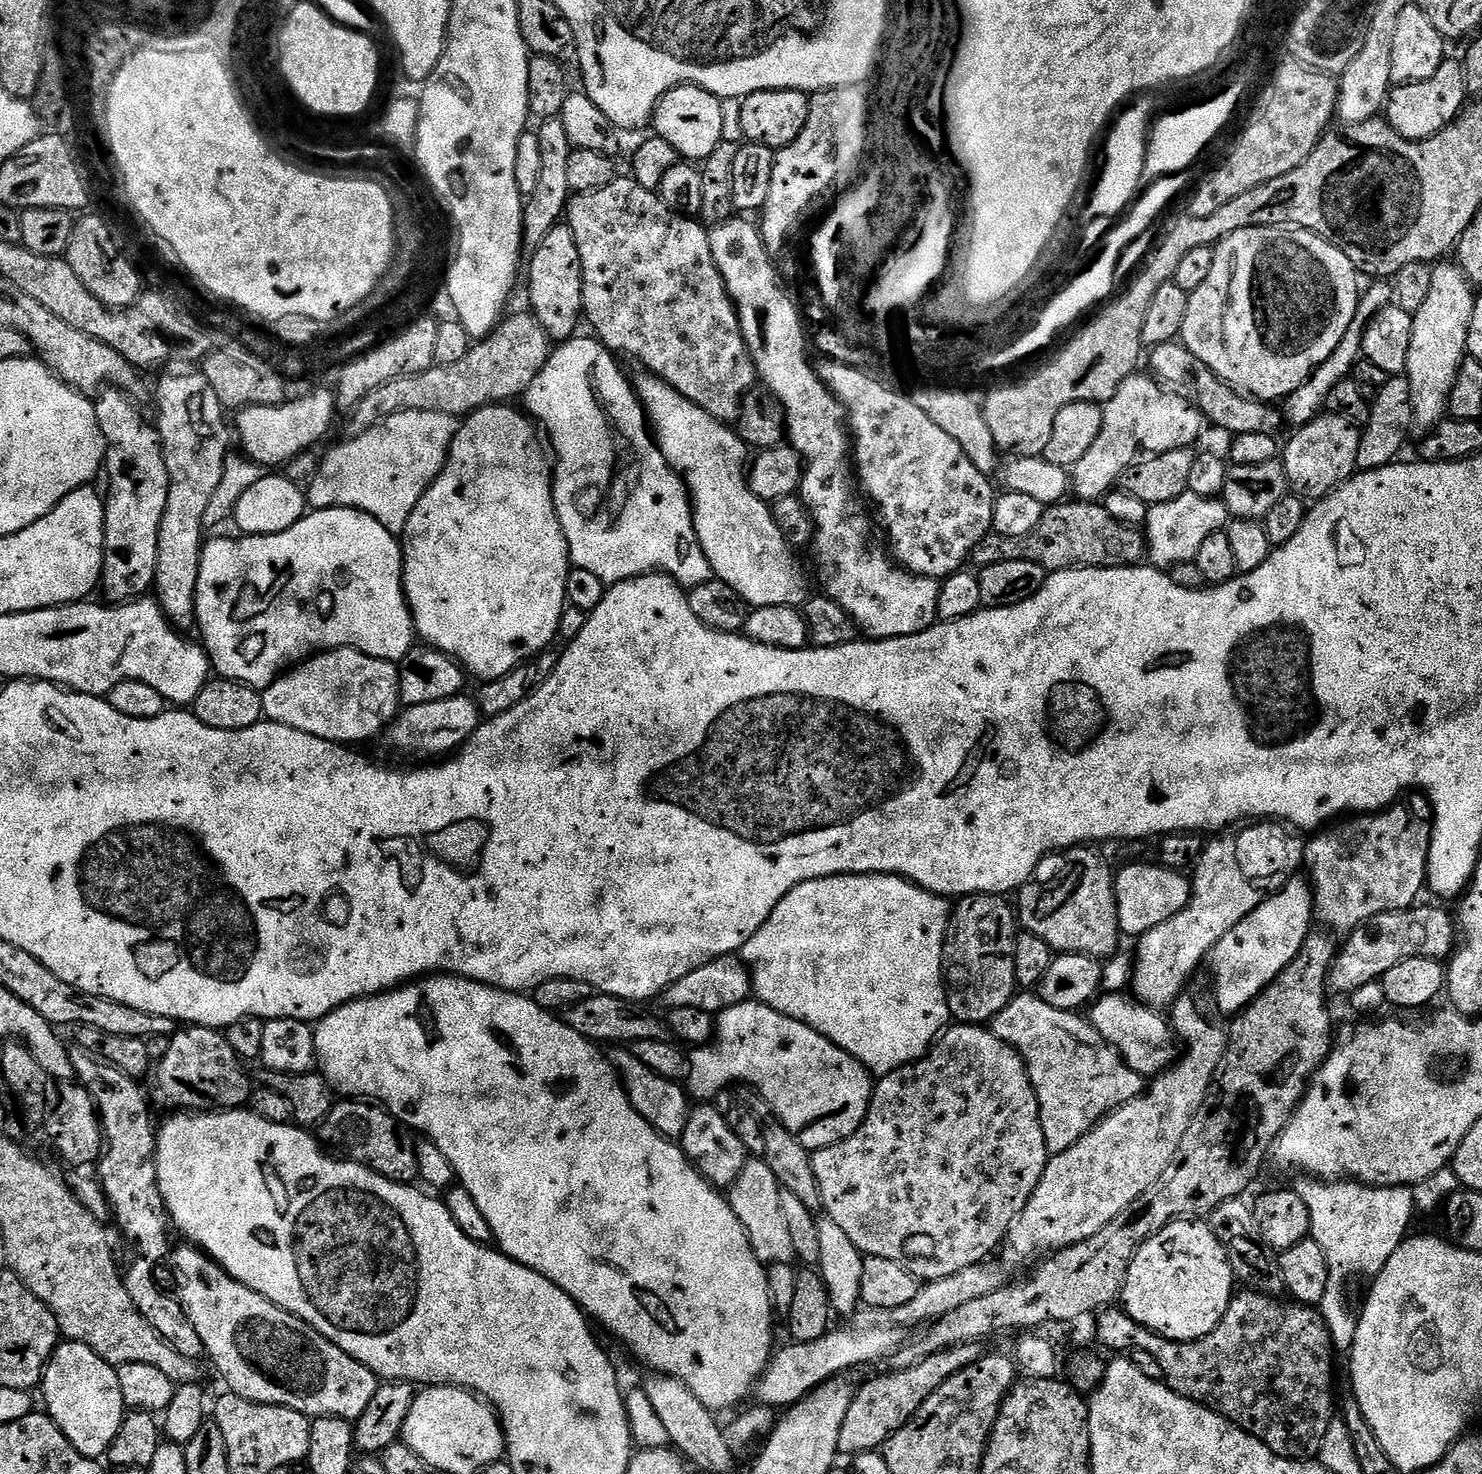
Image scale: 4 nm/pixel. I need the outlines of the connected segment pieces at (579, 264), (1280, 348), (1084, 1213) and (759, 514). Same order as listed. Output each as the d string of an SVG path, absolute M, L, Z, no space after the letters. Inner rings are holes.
M567 223L555 224L546 234L542 246L531 255L532 266L527 267L528 296L532 299L531 311L544 321L550 336L563 342L582 324L584 310L584 263L580 257L580 243Z
M1271 224L1238 230L1232 237L1223 241L1222 246L1216 248L1216 261L1214 270L1210 270L1210 278L1206 278L1206 282L1202 282L1202 286L1198 286L1188 297L1188 313L1182 343L1195 356L1200 357L1217 376L1237 389L1265 402L1277 402L1276 400L1280 399L1283 401L1298 391L1303 384L1308 383L1308 377L1322 362L1326 362L1326 358L1330 358L1330 354L1334 354L1334 350L1338 350L1342 338L1354 322L1360 305L1362 287L1360 288L1360 276L1356 273L1356 264L1347 254L1349 255L1339 243L1333 242L1327 235L1313 232L1311 228L1299 228L1297 224Z
M1191 994L1179 996L1176 1003L1171 1005L1170 1023L1179 1043L1184 1043L1184 1057L1181 1055L1175 1063L1160 1072L1147 1085L1143 1094L1103 1116L1081 1140L1074 1142L1074 1146L1055 1153L1049 1159L1030 1202L1026 1202L1022 1214L1013 1222L1006 1237L1007 1247L1012 1247L1018 1255L1032 1256L1035 1252L1051 1254L1090 1238L1090 1234L1098 1234L1102 1226L1114 1222L1114 1218L1118 1218L1126 1206L1146 1194L1146 1190L1150 1190L1150 1186L1162 1178L1162 1170L1170 1166L1174 1154L1178 1154L1178 1146L1186 1130L1190 1130L1194 1114L1202 1110L1202 1102L1206 1102L1206 1090L1210 1090L1214 1074L1226 1054L1228 1033L1208 1017L1203 1002Z
M644 375L646 376L636 384L641 403L654 427L654 434L664 451L664 456L669 463L675 464L686 479L693 498L696 527L701 541L706 542L710 549L715 575L733 587L752 608L783 604L803 605L810 596L808 580L804 577L791 546L788 545L789 537L777 520L769 501L754 494L748 485L749 473L746 469L750 464L750 455L748 456L750 448L744 437L731 423L720 420L717 416L711 416L706 410L702 410L702 406L692 402L659 376Z

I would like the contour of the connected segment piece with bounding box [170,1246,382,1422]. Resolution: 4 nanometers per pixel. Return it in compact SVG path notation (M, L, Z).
M177 1247L170 1257L171 1263L176 1263L176 1268L184 1279L182 1300L193 1313L200 1312L198 1320L206 1333L210 1352L212 1348L221 1370L244 1391L241 1393L249 1400L287 1405L291 1405L295 1401L292 1399L297 1396L301 1400L299 1403L303 1411L313 1417L343 1416L353 1422L359 1420L380 1389L381 1377L364 1361L356 1359L347 1347L340 1345L339 1348L318 1325L303 1320L298 1313L284 1308L288 1306L283 1303L237 1282L228 1272L222 1270L216 1260L205 1255L199 1247L193 1247Z

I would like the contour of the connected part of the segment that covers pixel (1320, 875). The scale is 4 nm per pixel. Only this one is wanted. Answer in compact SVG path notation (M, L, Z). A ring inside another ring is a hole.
M1423 795L1413 796L1416 797L1413 798L1412 804L1397 802L1379 812L1353 815L1348 818L1352 820L1346 821L1345 824L1333 823L1317 831L1313 835L1317 836L1305 843L1306 864L1307 867L1312 867L1310 883L1314 889L1314 912L1319 923L1320 920L1324 923L1321 925L1337 933L1351 934L1355 928L1361 927L1380 912L1411 908L1421 899L1420 891L1426 888L1426 881L1430 876L1434 808Z

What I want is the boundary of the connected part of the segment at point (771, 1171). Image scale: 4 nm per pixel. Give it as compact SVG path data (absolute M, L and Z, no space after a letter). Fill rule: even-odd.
M749 1159L739 1179L736 1180L734 1191L734 1207L740 1221L752 1239L752 1249L757 1252L765 1265L787 1264L796 1252L796 1236L794 1225L784 1209L786 1189L780 1185L781 1177L777 1169L767 1159Z

